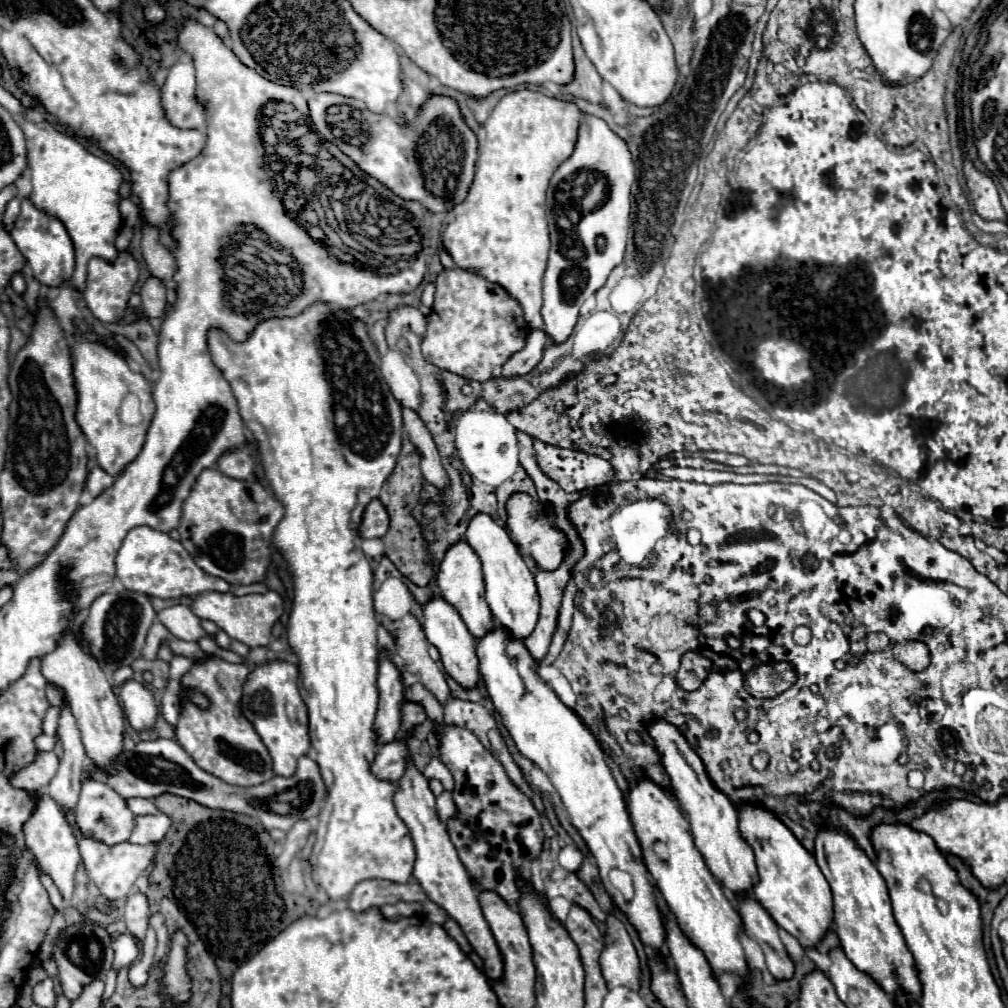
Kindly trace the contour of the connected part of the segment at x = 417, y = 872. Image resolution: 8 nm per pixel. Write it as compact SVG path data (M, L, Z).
M408 755L404 775L398 781L398 789L394 793L394 805L396 805L398 815L406 823L406 827L412 835L414 847L416 847L414 877L418 879L422 889L426 891L428 899L434 901L436 905L440 905L442 909L446 909L448 915L458 921L458 925L466 933L472 949L482 957L484 973L496 983L502 981L502 975L504 975L502 953L494 941L494 935L492 935L484 915L482 915L482 909L478 903L478 893L472 885L472 879L466 873L466 867L462 865L450 837L446 837L446 827L442 825L442 821L436 815L436 797L428 787L428 779L422 775L422 771L416 769L416 765L412 763L412 755Z

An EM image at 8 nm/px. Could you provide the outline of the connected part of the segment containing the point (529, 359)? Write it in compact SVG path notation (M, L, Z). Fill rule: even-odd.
M532 329L524 349L514 353L510 361L506 361L506 365L502 367L502 377L520 377L530 373L540 363L546 341L548 341L548 335L542 329Z

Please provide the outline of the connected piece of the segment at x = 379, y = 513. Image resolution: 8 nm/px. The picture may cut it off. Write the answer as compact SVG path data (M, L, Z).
M374 499L374 501L370 501L370 505L364 511L360 535L364 539L376 539L376 537L384 537L386 531L388 531L388 513L386 513L384 505L378 499Z

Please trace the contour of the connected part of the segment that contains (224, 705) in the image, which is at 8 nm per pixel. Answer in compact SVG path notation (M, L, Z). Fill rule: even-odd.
M210 657L202 663L192 665L192 669L182 677L182 687L204 693L210 699L210 707L198 709L188 699L182 699L180 721L176 725L178 743L188 751L198 767L230 785L242 787L254 787L274 777L272 759L266 745L240 713L242 683L246 681L248 673L250 669L246 665L234 665L218 657Z

